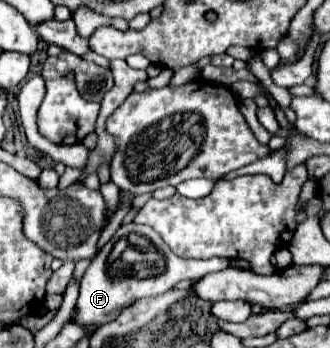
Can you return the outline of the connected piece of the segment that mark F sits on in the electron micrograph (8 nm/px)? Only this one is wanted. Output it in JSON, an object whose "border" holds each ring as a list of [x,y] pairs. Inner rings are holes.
{"border":[[[125,224],[121,226],[119,230],[112,236],[112,238],[99,250],[99,254],[91,260],[89,268],[85,270],[85,276],[79,284],[79,300],[77,300],[77,318],[75,322],[77,324],[105,324],[105,322],[111,322],[115,320],[115,316],[131,306],[135,300],[139,298],[147,298],[147,296],[157,296],[157,294],[163,294],[167,290],[171,290],[177,282],[181,280],[195,280],[195,278],[203,278],[205,274],[209,272],[219,272],[229,266],[229,260],[225,258],[210,258],[206,260],[185,260],[185,258],[179,258],[177,254],[171,252],[171,248],[161,240],[161,236],[149,228],[149,226],[143,226],[143,224]],[[129,232],[137,232],[137,234],[143,234],[143,236],[151,236],[151,242],[155,244],[155,248],[159,252],[163,252],[165,260],[167,260],[167,270],[163,274],[157,274],[157,276],[149,276],[149,278],[137,278],[137,276],[125,276],[125,278],[111,278],[109,272],[107,272],[107,256],[111,252],[111,248],[116,241],[121,237],[126,237]]]}

